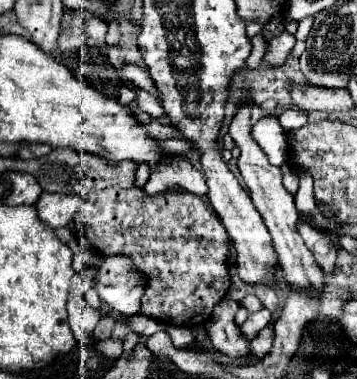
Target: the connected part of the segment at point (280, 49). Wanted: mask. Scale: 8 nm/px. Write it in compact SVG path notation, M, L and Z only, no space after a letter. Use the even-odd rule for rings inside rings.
M282 32L282 34L274 36L274 38L268 42L266 60L268 60L270 64L282 64L284 58L288 56L288 52L294 48L294 42L296 42L296 38L294 38L290 32Z

